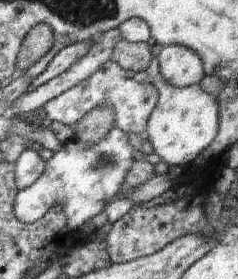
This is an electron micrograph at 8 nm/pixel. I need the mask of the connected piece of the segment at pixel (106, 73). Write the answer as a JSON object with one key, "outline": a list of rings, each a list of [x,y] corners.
{"outline":[[[106,60],[102,67],[91,73],[83,82],[77,83],[58,96],[50,100],[45,106],[48,118],[55,122],[71,126],[77,123],[86,112],[95,107],[107,105],[114,112],[114,126],[122,129],[124,133],[145,135],[146,122],[150,112],[155,106],[158,94],[156,88],[150,83],[137,83],[132,78],[123,77],[124,69],[113,62]]]}

